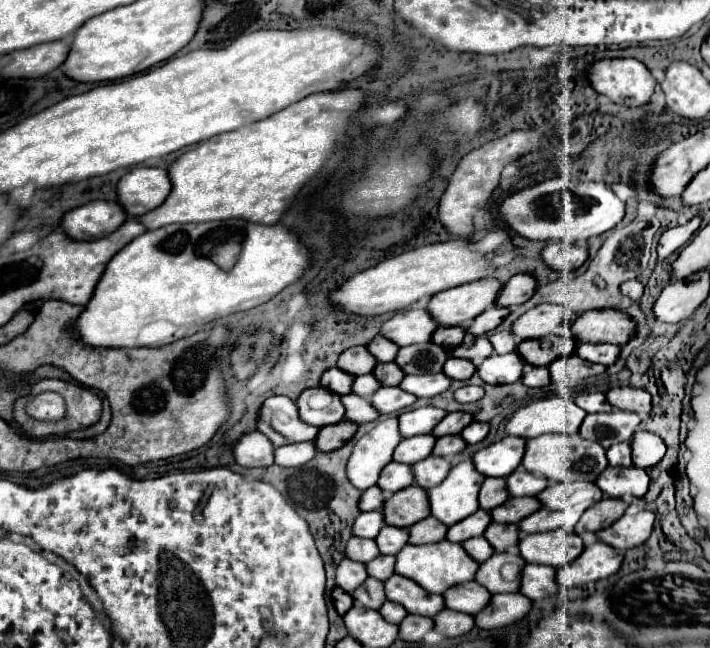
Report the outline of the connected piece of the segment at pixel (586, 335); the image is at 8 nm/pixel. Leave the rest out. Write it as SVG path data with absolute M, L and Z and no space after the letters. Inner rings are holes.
M605 308L581 314L571 330L575 330L579 342L625 346L631 338L635 338L637 324L629 314Z

